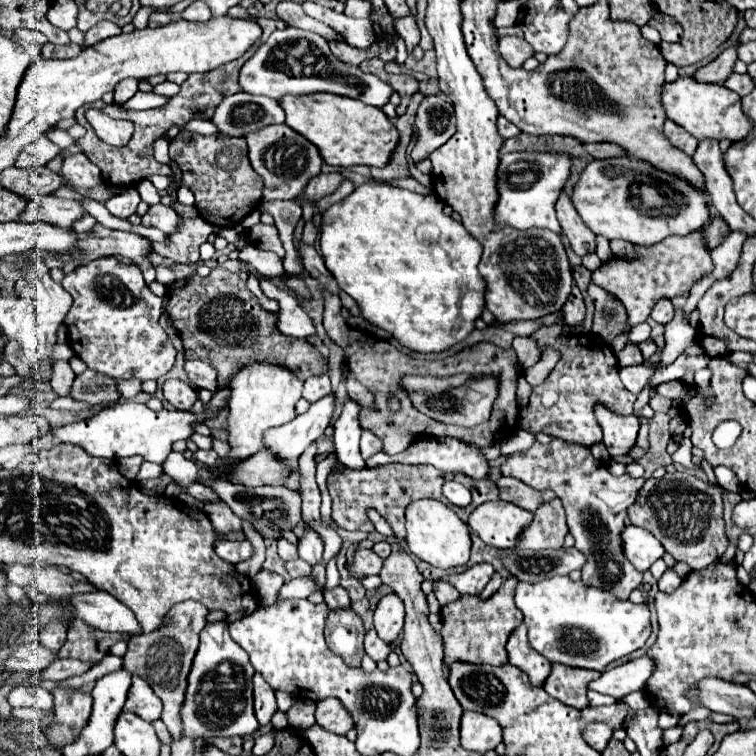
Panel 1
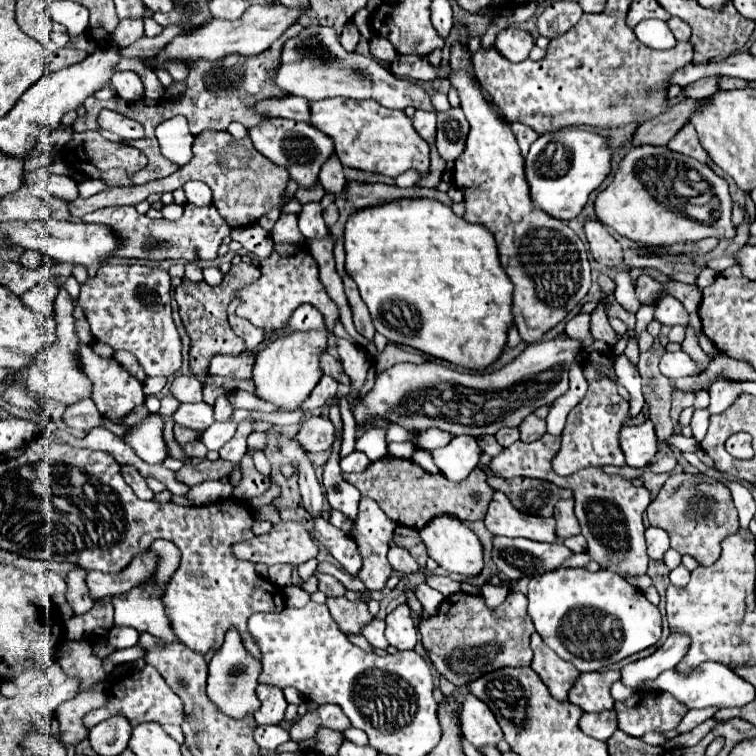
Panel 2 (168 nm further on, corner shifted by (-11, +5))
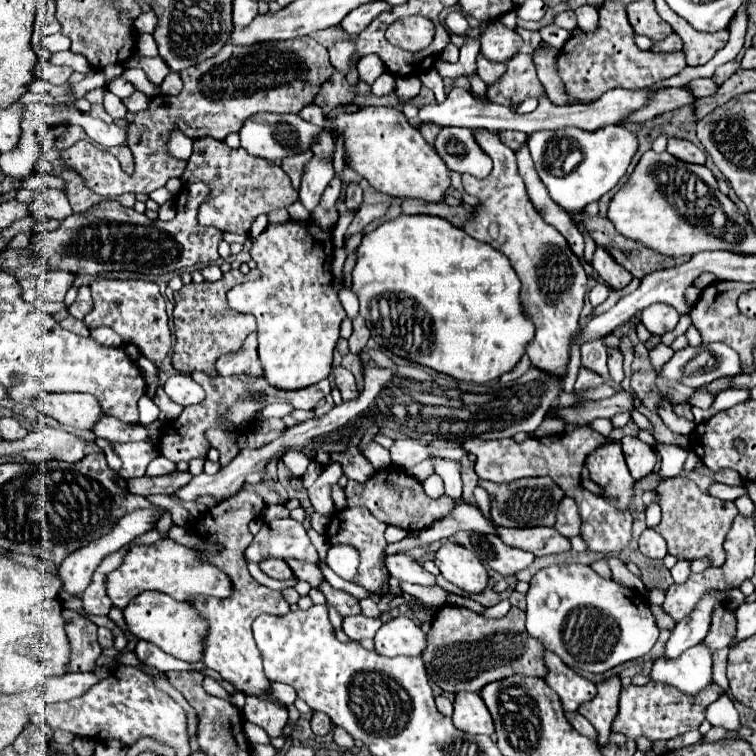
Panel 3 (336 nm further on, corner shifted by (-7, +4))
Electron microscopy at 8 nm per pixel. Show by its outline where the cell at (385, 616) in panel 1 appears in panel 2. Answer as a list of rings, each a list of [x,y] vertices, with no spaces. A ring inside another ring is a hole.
[[[406,603],[398,605],[392,613],[386,615],[386,639],[396,649],[414,649],[418,641],[418,629]]]

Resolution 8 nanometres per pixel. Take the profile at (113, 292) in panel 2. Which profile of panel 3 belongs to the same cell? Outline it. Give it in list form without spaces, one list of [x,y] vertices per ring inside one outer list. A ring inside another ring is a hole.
[[[100,278],[90,284],[94,308],[84,318],[84,324],[92,330],[98,326],[110,326],[116,330],[126,344],[134,344],[140,348],[140,352],[154,362],[156,366],[162,364],[166,354],[172,348],[170,342],[170,328],[168,328],[168,314],[166,304],[160,294],[160,288],[156,282],[150,280],[112,280],[112,278]]]

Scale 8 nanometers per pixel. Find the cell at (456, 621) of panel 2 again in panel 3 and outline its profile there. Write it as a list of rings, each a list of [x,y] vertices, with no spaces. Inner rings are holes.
[[[444,604],[432,620],[428,648],[422,652],[430,680],[444,692],[456,694],[462,690],[480,692],[486,684],[514,674],[546,678],[548,670],[544,666],[544,646],[540,646],[540,642],[524,630],[524,622],[526,616],[520,608],[512,608],[500,620],[488,620],[468,608]]]

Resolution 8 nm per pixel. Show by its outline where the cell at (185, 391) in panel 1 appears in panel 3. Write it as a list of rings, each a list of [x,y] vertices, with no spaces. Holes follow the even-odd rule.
[[[174,374],[166,380],[164,392],[178,402],[180,406],[200,404],[204,400],[204,390],[200,384],[196,384],[188,374]]]

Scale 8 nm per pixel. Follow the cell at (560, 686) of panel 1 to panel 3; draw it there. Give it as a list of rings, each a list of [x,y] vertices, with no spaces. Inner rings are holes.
[[[610,676],[604,682],[596,684],[598,694],[594,700],[580,706],[580,714],[590,720],[590,724],[598,732],[598,744],[606,746],[610,732],[612,732],[612,718],[616,718],[618,710],[618,696],[620,696],[620,678]]]

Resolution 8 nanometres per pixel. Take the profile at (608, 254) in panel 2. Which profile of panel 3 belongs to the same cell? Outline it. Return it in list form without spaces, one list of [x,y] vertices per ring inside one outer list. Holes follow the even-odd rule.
[[[604,248],[596,250],[594,260],[592,260],[592,268],[600,274],[600,280],[612,290],[620,290],[620,288],[628,286],[632,280],[632,274],[628,270],[624,270],[620,264],[616,264]]]

